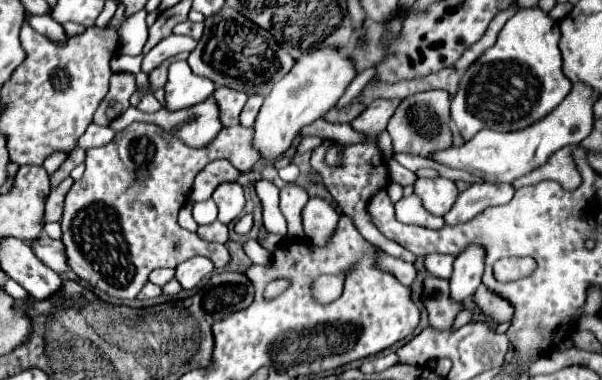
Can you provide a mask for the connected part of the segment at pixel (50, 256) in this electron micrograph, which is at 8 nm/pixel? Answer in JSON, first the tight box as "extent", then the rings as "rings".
{"extent":[30,235,68,273],"rings":[[[42,235],[40,239],[36,239],[36,243],[30,243],[30,247],[32,247],[34,255],[40,257],[56,273],[64,273],[68,269],[62,241],[54,241],[48,235]]]}

